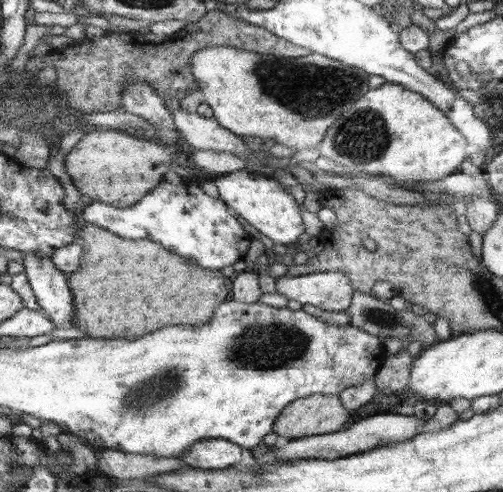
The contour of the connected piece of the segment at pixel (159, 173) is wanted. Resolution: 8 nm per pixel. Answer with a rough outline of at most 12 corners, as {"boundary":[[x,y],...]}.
{"boundary":[[92,130],[66,157],[91,201],[132,206],[173,171],[150,135]]}

